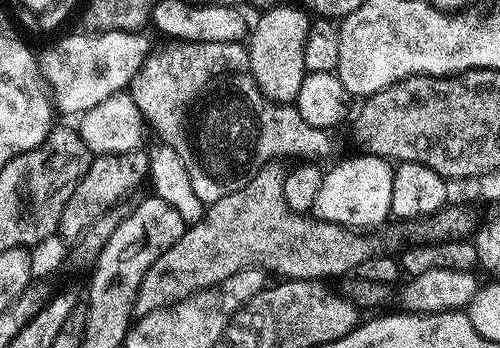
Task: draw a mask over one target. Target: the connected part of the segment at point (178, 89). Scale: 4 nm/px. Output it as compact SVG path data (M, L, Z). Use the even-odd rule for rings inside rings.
M171 42L164 52L159 50L152 51L147 57L147 61L141 66L141 70L137 70L137 74L132 78L129 85L129 95L133 98L133 102L139 108L139 113L143 116L144 121L148 125L151 124L159 131L158 139L162 143L173 146L173 150L177 150L177 155L181 157L181 162L185 162L185 170L189 172L189 182L193 184L193 194L197 194L197 198L201 198L201 202L208 206L213 202L217 202L219 198L224 198L227 194L241 190L254 175L269 163L270 160L286 161L287 156L303 156L299 158L319 158L323 152L323 144L327 144L331 140L332 133L330 131L311 126L301 118L295 106L287 102L276 102L268 100L263 95L263 91L257 86L257 82L250 72L251 63L249 62L249 54L246 47L242 43L236 42ZM227 96L231 96L231 108L236 112L236 116L231 116L227 120Z

